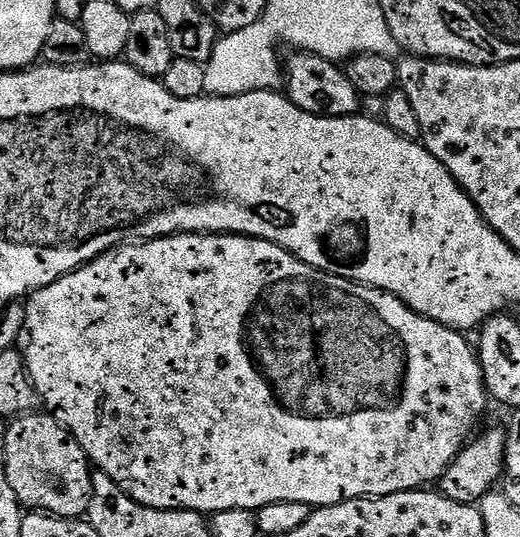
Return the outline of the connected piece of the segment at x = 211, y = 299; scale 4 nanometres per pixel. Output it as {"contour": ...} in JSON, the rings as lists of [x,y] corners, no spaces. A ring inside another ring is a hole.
{"contour":[[[176,233],[172,237],[159,237],[153,241],[143,243],[125,243],[117,248],[106,251],[95,257],[93,261],[75,269],[72,273],[60,277],[50,287],[42,287],[38,292],[31,294],[25,304],[25,327],[22,336],[22,352],[24,366],[32,380],[32,386],[40,396],[43,408],[62,427],[66,427],[74,435],[74,439],[82,447],[89,462],[99,472],[110,475],[130,499],[142,503],[151,509],[192,509],[195,513],[211,515],[230,511],[231,509],[251,509],[259,511],[270,503],[302,503],[309,507],[323,507],[337,505],[343,501],[353,501],[359,497],[385,497],[391,493],[405,493],[411,489],[424,489],[427,481],[439,482],[445,471],[450,467],[452,460],[468,444],[473,436],[472,428],[476,420],[484,413],[484,408],[490,405],[488,390],[484,387],[484,376],[480,359],[475,348],[468,346],[463,332],[440,325],[437,321],[426,319],[422,314],[415,313],[407,305],[403,305],[397,297],[383,293],[380,289],[372,289],[368,285],[358,285],[355,281],[347,281],[335,277],[321,269],[310,267],[302,263],[293,253],[287,253],[269,241],[257,237],[240,237],[236,233]]]}

